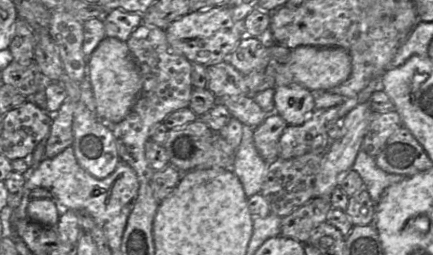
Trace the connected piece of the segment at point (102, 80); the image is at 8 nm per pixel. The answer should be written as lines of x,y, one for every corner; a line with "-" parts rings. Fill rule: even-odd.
105,37
87,59
87,75
96,103
97,117
108,124
122,121
136,103
142,88
139,69
126,41

